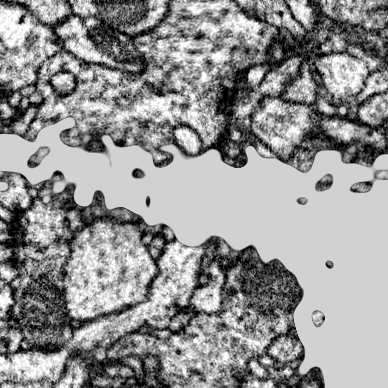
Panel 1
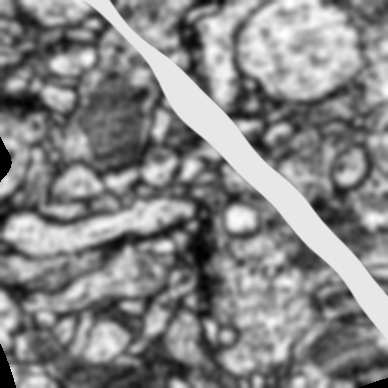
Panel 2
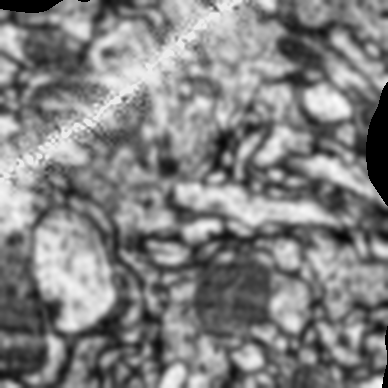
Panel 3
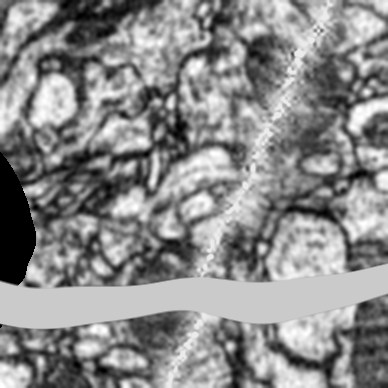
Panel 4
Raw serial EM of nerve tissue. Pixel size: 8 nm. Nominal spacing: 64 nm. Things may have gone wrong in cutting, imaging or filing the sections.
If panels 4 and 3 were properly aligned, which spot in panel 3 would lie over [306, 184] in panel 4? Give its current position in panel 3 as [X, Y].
[77, 176]

